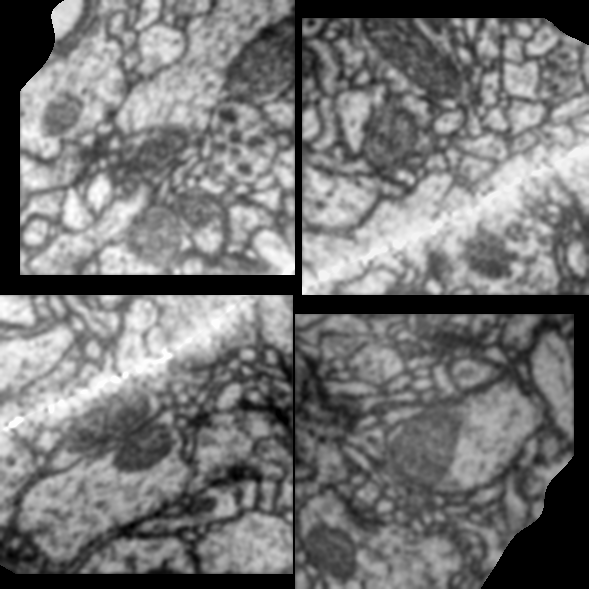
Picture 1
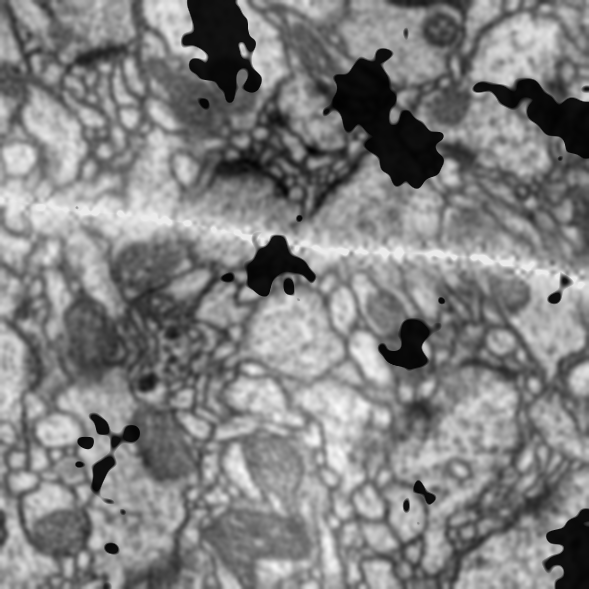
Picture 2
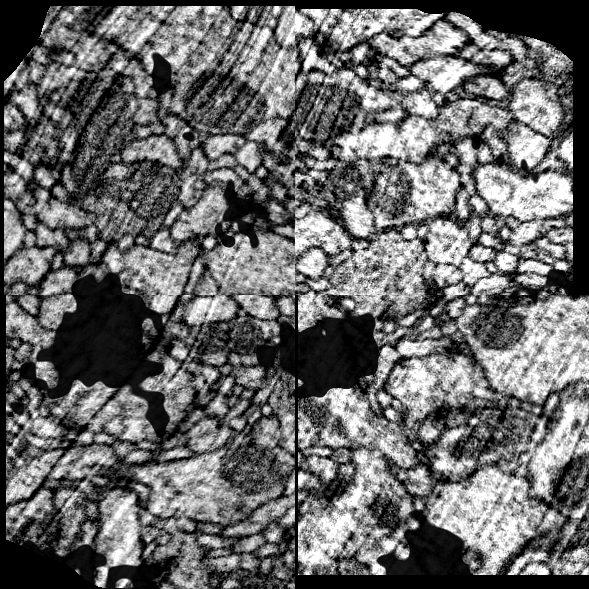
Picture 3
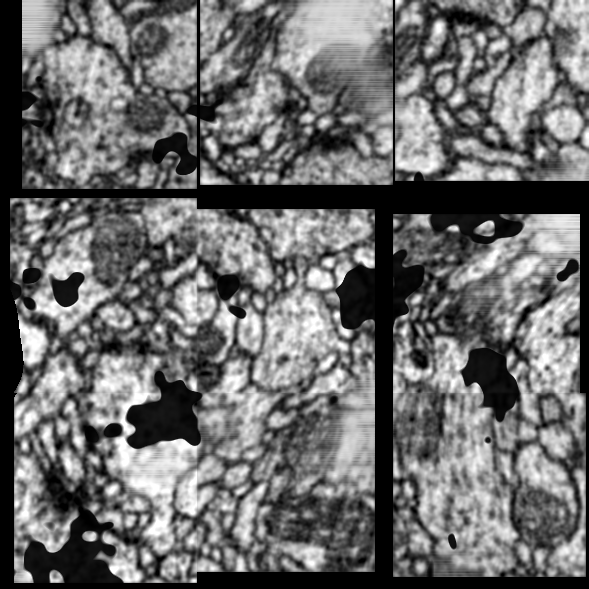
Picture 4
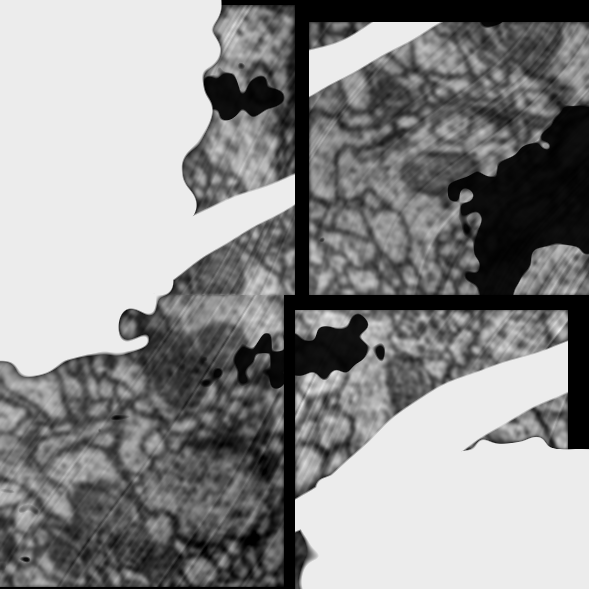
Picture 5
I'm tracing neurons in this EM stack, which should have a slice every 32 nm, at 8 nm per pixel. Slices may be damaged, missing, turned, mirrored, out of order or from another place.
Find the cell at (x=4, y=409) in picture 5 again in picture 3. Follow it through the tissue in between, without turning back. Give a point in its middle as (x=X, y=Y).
(x=527, y=151)

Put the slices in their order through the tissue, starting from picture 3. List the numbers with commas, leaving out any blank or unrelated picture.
3, 2, 4, 1, 5

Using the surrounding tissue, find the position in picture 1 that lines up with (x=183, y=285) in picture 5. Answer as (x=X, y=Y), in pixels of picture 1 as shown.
(x=387, y=424)

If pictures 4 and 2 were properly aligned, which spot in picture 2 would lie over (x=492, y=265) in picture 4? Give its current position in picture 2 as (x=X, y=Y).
(x=87, y=280)

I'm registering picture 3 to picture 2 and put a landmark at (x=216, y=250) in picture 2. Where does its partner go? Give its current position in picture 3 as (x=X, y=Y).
(x=380, y=248)

